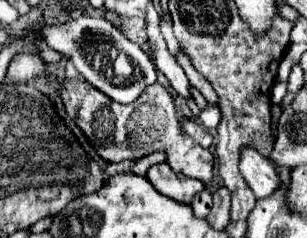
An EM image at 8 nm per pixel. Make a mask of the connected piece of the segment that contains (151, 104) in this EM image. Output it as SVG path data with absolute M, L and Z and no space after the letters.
M65 82L55 86L61 96L67 114L81 126L87 134L89 142L95 146L99 156L107 162L121 162L121 160L137 160L141 156L149 156L155 150L167 152L167 164L189 178L197 178L201 182L209 182L213 176L213 154L189 136L181 136L179 132L179 118L175 112L173 98L161 84L153 84L145 88L145 92L133 104L117 104L107 96L101 96L97 88L85 82Z

